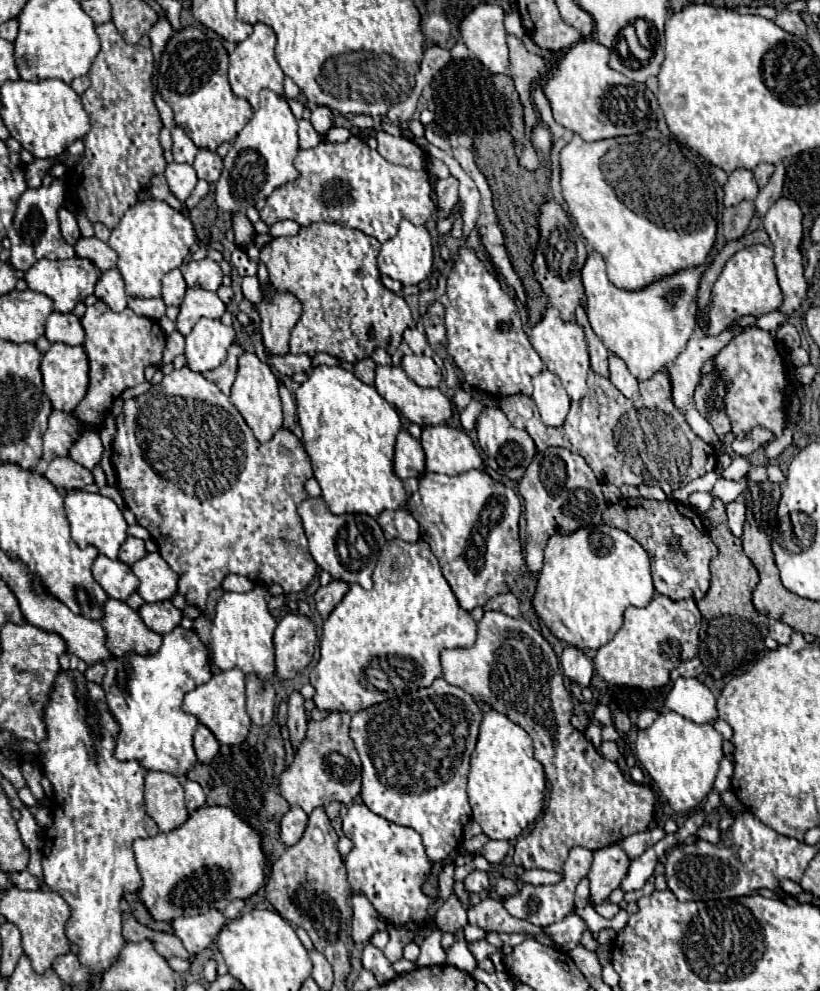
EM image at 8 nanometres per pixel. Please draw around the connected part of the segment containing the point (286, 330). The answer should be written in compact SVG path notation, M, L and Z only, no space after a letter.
M269 290L269 298L263 296L263 300L257 304L257 310L261 316L265 348L281 356L287 354L291 330L303 312L299 298L295 298L295 294L291 292Z

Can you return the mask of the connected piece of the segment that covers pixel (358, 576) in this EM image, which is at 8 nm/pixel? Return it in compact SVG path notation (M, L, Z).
M307 498L297 506L297 512L303 520L303 528L309 540L309 552L313 560L333 576L333 580L341 580L347 584L361 584L363 588L371 588L373 568L379 558L379 550L385 544L381 526L369 514L341 514L335 516L329 512L329 506L323 498Z

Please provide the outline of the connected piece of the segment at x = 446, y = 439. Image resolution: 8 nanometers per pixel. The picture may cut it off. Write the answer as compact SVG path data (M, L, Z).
M425 426L421 434L425 450L425 470L449 476L463 474L473 468L483 468L483 460L463 428Z

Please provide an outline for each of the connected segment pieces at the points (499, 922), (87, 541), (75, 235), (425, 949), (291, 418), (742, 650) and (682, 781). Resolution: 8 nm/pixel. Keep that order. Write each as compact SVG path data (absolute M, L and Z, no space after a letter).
M485 898L479 904L469 908L469 924L477 924L485 932L517 932L517 934L529 934L535 936L541 944L551 946L551 942L541 934L539 926L533 926L529 922L523 922L519 918L513 918L501 900Z
M69 490L65 496L65 514L71 524L71 538L79 548L95 546L107 558L117 558L117 552L127 538L127 522L123 518L123 512L111 498L87 490Z
M59 208L59 222L61 222L61 234L63 234L63 238L73 246L81 238L75 214L69 212L67 208Z
M429 922L429 936L421 944L421 954L417 960L417 966L435 966L445 962L445 950L441 948L443 932L435 926L435 922Z
M279 386L279 392L281 392L281 402L283 402L283 426L285 426L287 430L293 430L297 406L295 406L293 396L289 394L289 390L287 390L285 386Z
M713 498L711 508L705 514L705 524L715 546L719 548L719 556L711 560L711 588L703 596L703 600L697 602L699 612L707 622L697 656L703 662L709 676L719 680L723 676L743 672L749 664L753 664L767 652L763 638L767 638L769 634L769 618L765 616L763 624L763 616L751 604L751 592L757 586L759 576L755 566L743 552L741 540L733 536L727 526L723 500Z
M667 710L657 716L651 728L639 730L635 752L669 806L675 812L687 812L699 806L713 788L723 758L723 736L713 724L695 724L681 714Z

